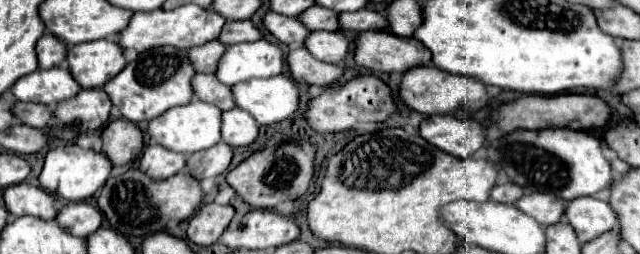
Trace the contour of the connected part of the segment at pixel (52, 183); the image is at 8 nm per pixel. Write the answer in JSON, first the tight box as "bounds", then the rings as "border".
{"bounds":[39,145,111,201],"border":[[[65,145],[51,149],[45,155],[45,165],[39,175],[39,183],[43,189],[47,189],[51,195],[63,197],[67,201],[83,201],[89,199],[95,191],[99,191],[109,173],[111,173],[111,161],[103,153],[95,153],[91,149],[81,149],[79,145]]]}

